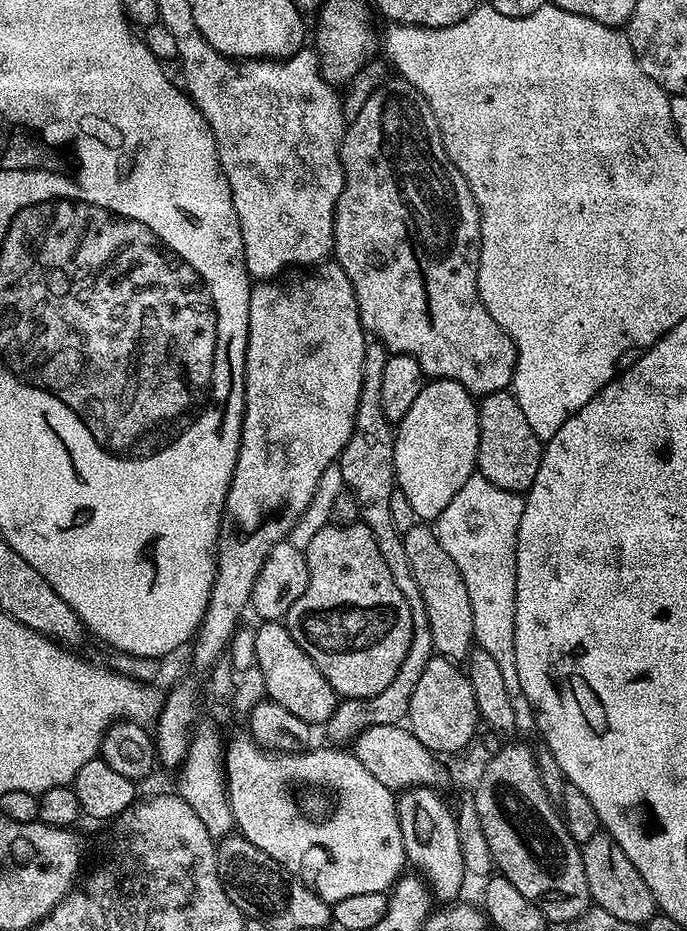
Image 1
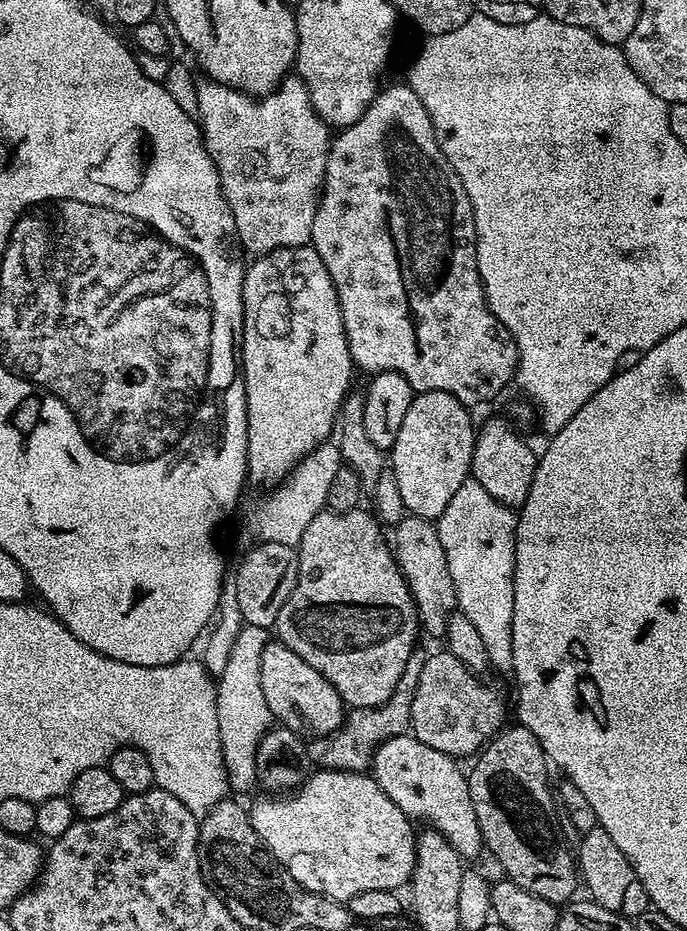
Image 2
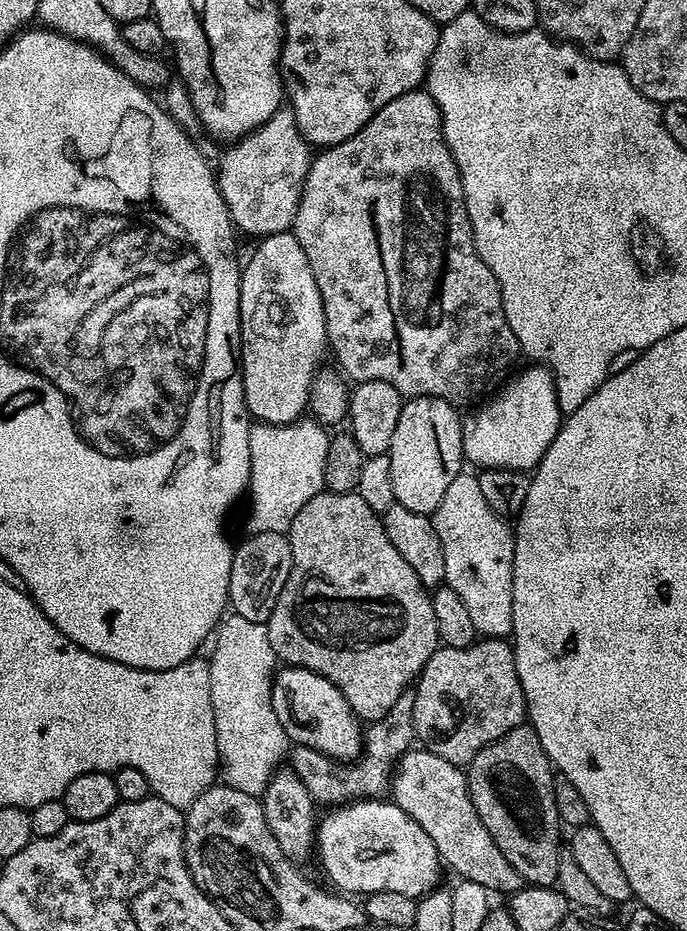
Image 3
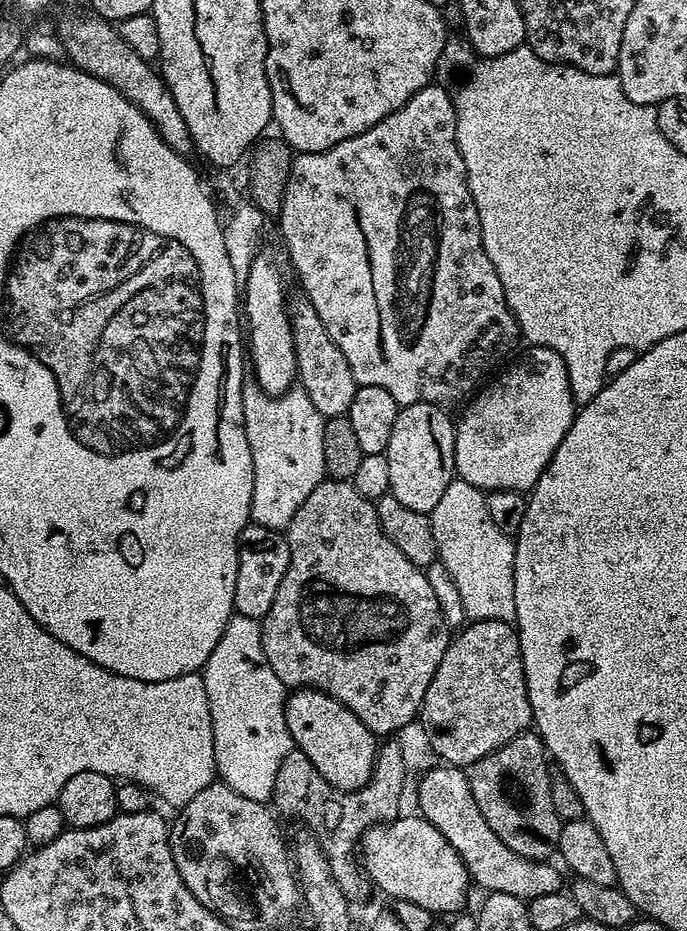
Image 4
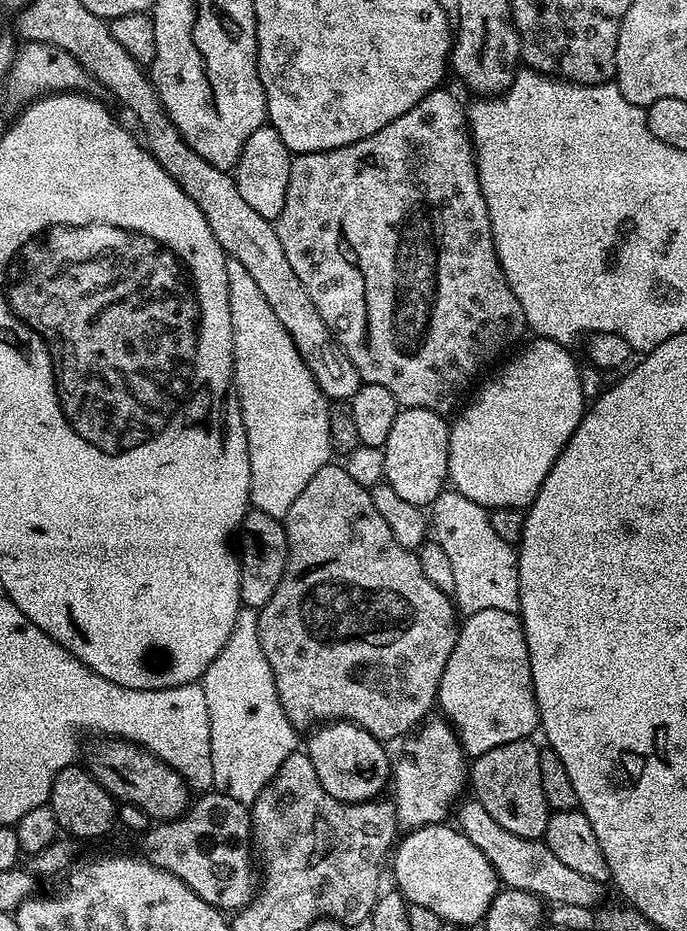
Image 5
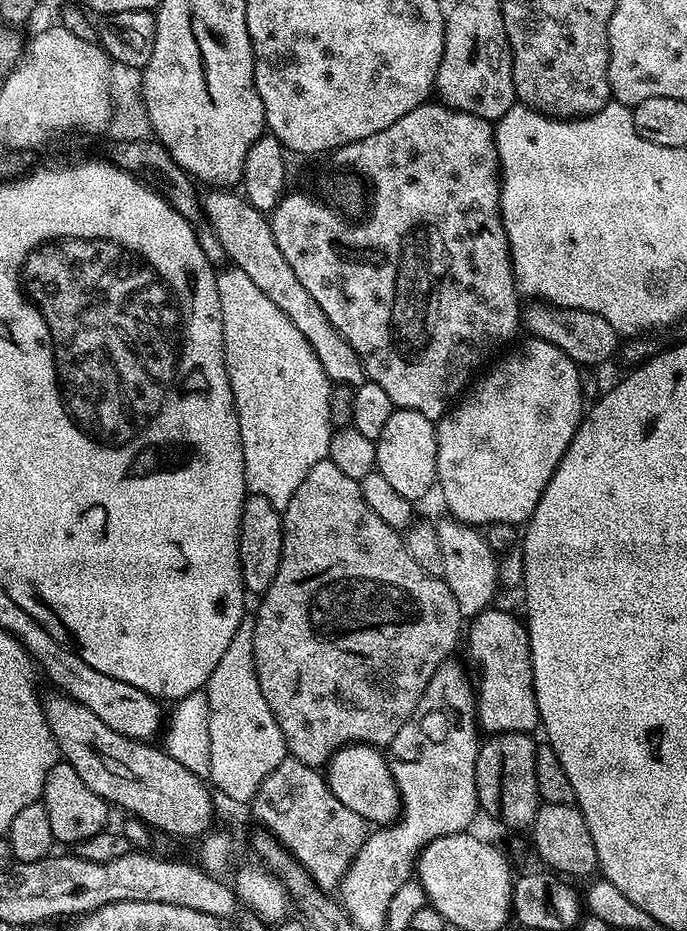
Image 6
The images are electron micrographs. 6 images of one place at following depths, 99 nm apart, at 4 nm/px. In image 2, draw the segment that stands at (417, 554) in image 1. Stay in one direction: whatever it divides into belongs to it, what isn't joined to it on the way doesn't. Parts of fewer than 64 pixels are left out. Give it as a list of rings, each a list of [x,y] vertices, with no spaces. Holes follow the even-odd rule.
[[[406,514],[402,522],[394,526],[390,536],[390,547],[400,566],[400,572],[408,581],[412,592],[412,601],[416,603],[416,613],[420,618],[420,627],[426,633],[443,637],[446,622],[457,611],[454,578],[450,578],[450,565],[446,563],[446,550],[442,550],[442,538],[438,538],[438,530],[433,521]]]

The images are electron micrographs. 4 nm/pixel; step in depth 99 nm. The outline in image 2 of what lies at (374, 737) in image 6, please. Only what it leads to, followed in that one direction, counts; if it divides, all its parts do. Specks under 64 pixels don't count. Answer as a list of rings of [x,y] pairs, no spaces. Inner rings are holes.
[[[360,506],[350,509],[348,512],[325,510],[316,515],[314,522],[310,522],[310,526],[306,526],[306,534],[302,534],[298,545],[300,557],[298,582],[294,586],[290,598],[286,598],[286,606],[282,606],[282,610],[278,610],[278,618],[274,625],[275,635],[276,632],[280,635],[277,636],[279,643],[290,646],[290,650],[294,650],[294,654],[298,654],[298,658],[302,658],[302,662],[310,662],[310,666],[314,666],[314,670],[318,670],[318,674],[322,674],[322,678],[326,678],[326,682],[330,682],[330,686],[334,686],[334,690],[338,690],[338,694],[349,709],[382,706],[382,702],[390,699],[394,694],[394,686],[398,686],[398,678],[402,678],[402,670],[406,670],[406,662],[410,662],[410,654],[417,647],[416,632],[421,631],[420,618],[416,613],[416,603],[412,601],[412,592],[408,588],[408,581],[400,572],[400,566],[386,539],[385,529],[371,511],[363,512],[363,510],[364,508]]]

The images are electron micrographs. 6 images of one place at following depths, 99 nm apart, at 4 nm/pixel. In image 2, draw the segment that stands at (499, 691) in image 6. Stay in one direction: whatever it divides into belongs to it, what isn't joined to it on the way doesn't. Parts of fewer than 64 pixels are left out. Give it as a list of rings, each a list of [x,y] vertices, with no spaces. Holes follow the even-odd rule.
[[[446,650],[429,655],[414,694],[411,735],[453,758],[479,753],[505,727],[506,721],[503,698],[487,692],[476,680],[479,680],[477,673],[471,672]]]

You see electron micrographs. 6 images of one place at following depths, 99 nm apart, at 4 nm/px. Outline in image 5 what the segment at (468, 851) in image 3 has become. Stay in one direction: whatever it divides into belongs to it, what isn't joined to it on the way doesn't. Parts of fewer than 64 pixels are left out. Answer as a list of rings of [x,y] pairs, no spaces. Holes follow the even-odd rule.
[[[468,798],[465,804],[464,802],[465,800],[455,809],[455,827],[459,828],[466,838],[470,838],[470,842],[474,842],[474,846],[478,846],[482,854],[486,854],[490,866],[496,871],[497,881],[503,887],[526,890],[549,905],[565,904],[595,909],[605,903],[605,885],[594,878],[585,878],[583,874],[577,874],[571,866],[564,865],[544,845],[543,839],[518,838],[518,834],[510,834],[510,830],[502,830],[502,826],[498,826],[498,822],[494,822],[494,818],[486,814],[486,810],[475,798]]]

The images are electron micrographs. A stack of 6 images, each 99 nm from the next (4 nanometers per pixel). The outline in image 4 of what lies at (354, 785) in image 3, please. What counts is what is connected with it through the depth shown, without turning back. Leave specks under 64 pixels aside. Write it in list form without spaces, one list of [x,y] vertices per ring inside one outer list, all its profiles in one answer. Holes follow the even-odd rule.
[[[384,742],[379,745],[376,753],[376,770],[372,781],[353,792],[340,792],[334,786],[330,786],[330,782],[326,782],[326,778],[322,778],[322,774],[318,774],[318,770],[314,770],[314,762],[310,762],[310,758],[306,758],[306,754],[302,754],[298,750],[286,754],[286,758],[282,758],[282,767],[278,770],[278,778],[274,778],[274,790],[270,800],[275,811],[281,817],[293,816],[294,819],[301,820],[304,823],[303,827],[317,837],[329,860],[333,878],[340,884],[345,896],[349,898],[364,896],[367,894],[368,888],[370,889],[370,881],[364,875],[356,857],[360,840],[364,837],[365,832],[369,832],[370,829],[377,826],[391,824],[402,812],[400,803],[404,800],[404,779],[408,776],[408,764],[404,761],[403,750],[396,744],[388,743],[392,742]]]

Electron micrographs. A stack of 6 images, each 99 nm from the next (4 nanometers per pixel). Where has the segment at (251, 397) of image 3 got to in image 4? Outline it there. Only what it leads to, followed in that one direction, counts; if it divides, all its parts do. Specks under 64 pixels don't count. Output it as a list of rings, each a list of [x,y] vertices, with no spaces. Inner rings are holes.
[[[257,251],[248,277],[242,281],[242,316],[246,321],[246,352],[250,357],[251,375],[253,372],[254,383],[272,396],[287,392],[297,379],[289,303],[290,295],[279,262],[270,253]]]

